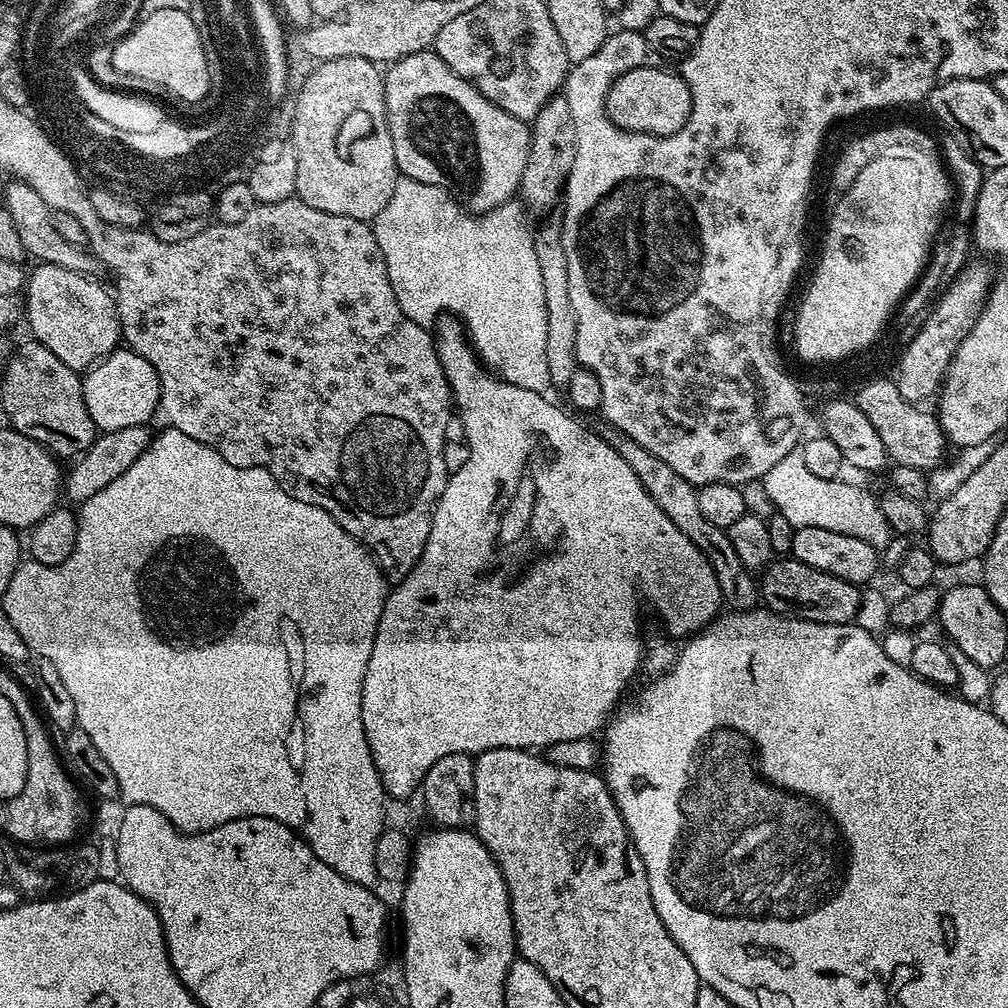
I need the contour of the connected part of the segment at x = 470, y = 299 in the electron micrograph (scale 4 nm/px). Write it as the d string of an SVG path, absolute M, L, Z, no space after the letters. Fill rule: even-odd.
M400 178L397 179L394 186L394 194L390 194L390 202L386 202L384 209L375 218L374 231L378 246L382 250L382 258L386 262L390 286L398 298L398 306L402 306L402 314L406 314L406 318L425 326L432 326L445 314L455 316L464 325L469 341L485 368L514 386L522 386L522 390L547 393L550 388L550 370L546 370L546 294L542 290L542 273L538 270L538 245L532 241L532 232L528 229L527 218L529 219L523 203L516 198L505 201L497 208L491 208L489 212L477 214L469 212L455 196L450 195L444 188Z

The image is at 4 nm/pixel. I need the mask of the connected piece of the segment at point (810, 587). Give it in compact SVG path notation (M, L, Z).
M776 558L767 568L763 569L758 580L758 596L763 607L779 616L793 616L796 620L809 620L823 624L851 624L858 614L858 606L862 595L861 589L842 578L834 578L834 574L826 574L817 568L806 566L806 562L791 558Z

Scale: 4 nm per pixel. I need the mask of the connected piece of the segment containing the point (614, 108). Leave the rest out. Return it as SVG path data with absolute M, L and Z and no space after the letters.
M651 64L636 67L616 79L608 88L605 104L612 124L627 132L650 133L652 136L669 136L687 122L692 99L687 79L677 71L664 70Z

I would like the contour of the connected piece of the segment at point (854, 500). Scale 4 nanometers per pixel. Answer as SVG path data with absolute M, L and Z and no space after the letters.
M800 450L786 454L786 458L778 462L778 466L764 475L763 484L775 511L780 512L795 529L818 526L822 530L850 534L854 538L862 538L862 542L870 542L870 546L878 550L887 548L889 540L893 539L894 533L888 527L875 495L872 497L866 489L859 488L856 484L847 484L844 478L816 478L810 474Z

